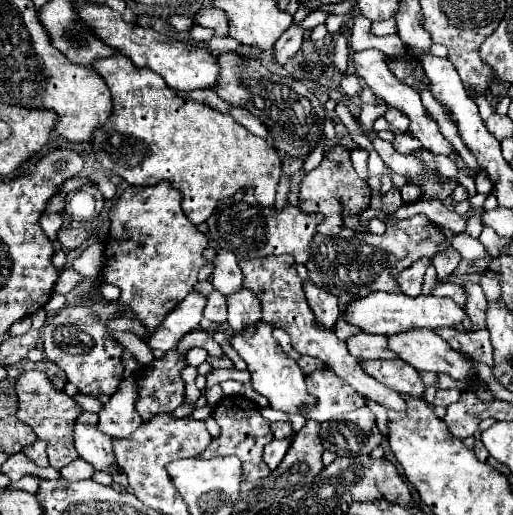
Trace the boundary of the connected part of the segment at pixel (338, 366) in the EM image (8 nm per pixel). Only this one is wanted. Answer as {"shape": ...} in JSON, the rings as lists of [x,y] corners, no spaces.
{"shape":[[[289,254],[267,256],[267,258],[259,258],[259,260],[241,260],[239,266],[245,274],[245,282],[243,282],[245,288],[249,288],[261,300],[263,320],[267,324],[271,324],[273,328],[283,328],[291,336],[291,346],[299,354],[307,354],[307,356],[315,356],[315,358],[323,360],[353,390],[357,390],[359,394],[371,398],[373,402],[377,402],[377,404],[381,404],[389,410],[405,412],[405,400],[399,394],[395,394],[393,390],[381,386],[381,382],[377,382],[375,378],[369,378],[369,374],[365,374],[365,370],[361,370],[361,360],[353,358],[349,354],[347,346],[341,340],[337,340],[333,330],[323,330],[323,328],[317,326],[317,322],[313,318],[313,312],[307,304],[307,298],[303,294],[303,282],[297,276],[295,260]]]}

